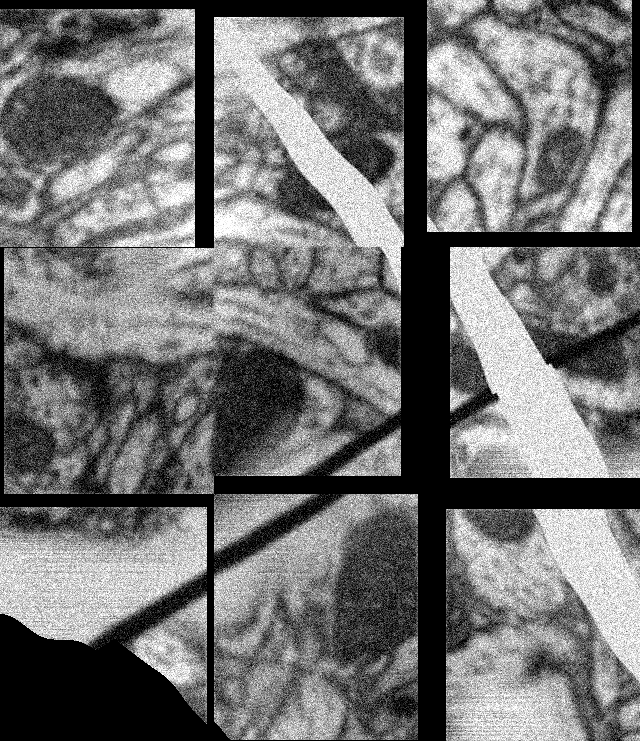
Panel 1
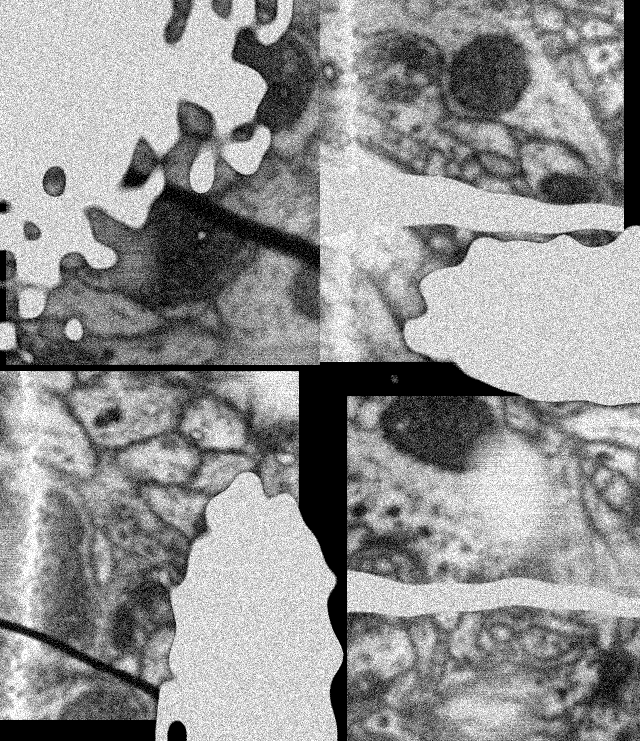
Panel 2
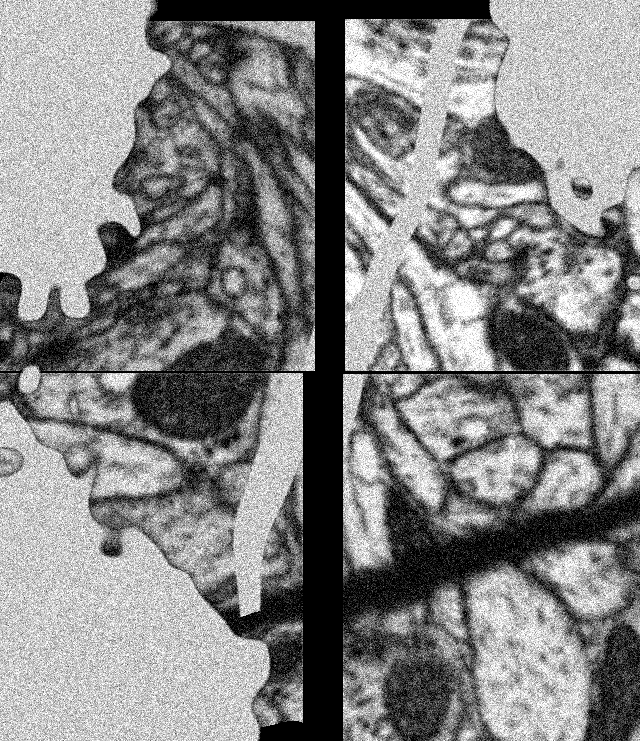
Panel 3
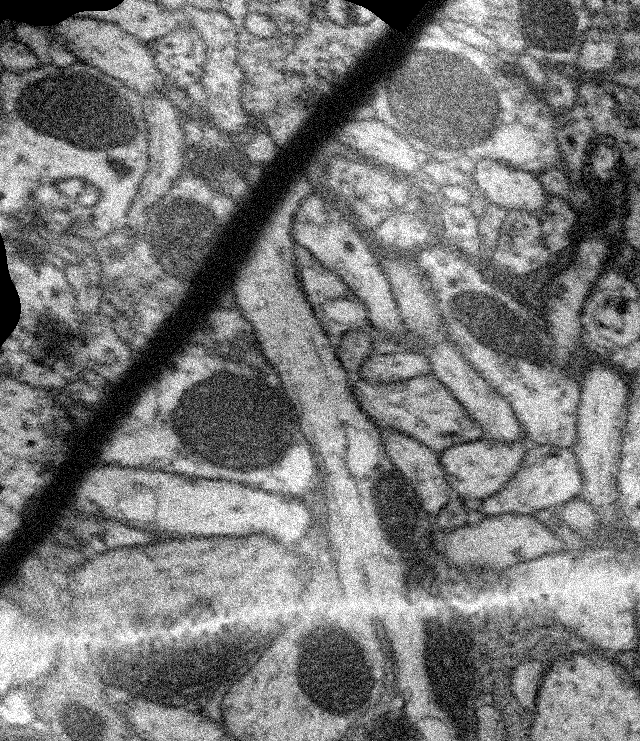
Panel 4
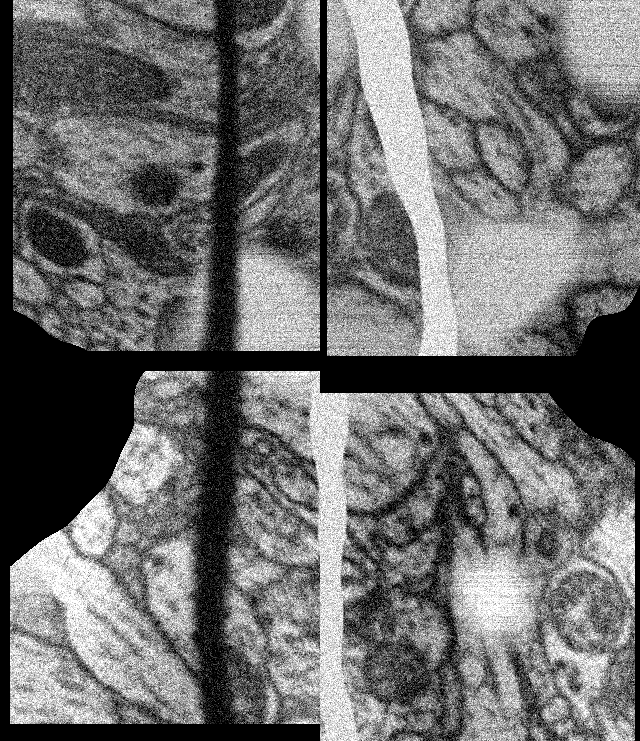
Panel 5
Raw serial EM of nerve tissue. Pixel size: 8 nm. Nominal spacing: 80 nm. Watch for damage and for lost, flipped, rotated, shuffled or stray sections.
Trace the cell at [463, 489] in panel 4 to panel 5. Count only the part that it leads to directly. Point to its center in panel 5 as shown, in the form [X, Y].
[447, 134]

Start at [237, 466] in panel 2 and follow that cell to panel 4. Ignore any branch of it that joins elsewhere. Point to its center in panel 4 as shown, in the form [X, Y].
[552, 475]

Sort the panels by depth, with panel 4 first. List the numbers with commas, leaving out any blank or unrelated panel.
4, 1, 3, 2, 5

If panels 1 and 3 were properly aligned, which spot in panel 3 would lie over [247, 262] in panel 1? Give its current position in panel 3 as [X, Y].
[385, 351]

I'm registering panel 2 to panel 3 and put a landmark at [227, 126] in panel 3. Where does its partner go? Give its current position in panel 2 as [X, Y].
[622, 571]

